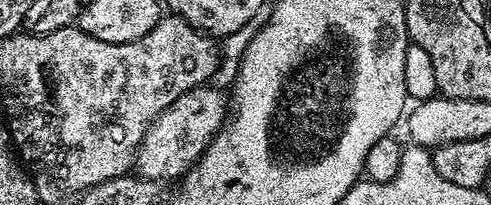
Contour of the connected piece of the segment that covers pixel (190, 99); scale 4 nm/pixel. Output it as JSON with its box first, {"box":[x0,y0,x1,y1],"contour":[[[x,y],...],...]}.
{"box":[135,87,227,183],"contour":[[[198,87],[179,95],[179,99],[175,99],[169,109],[164,109],[143,135],[135,158],[136,176],[162,183],[184,177],[186,171],[205,154],[205,148],[213,142],[214,135],[226,120],[227,97],[220,88]]]}

